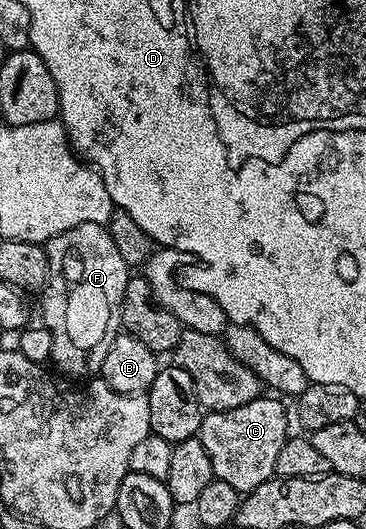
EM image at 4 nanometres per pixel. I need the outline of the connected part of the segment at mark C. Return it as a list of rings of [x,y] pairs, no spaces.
[[[261,395],[243,407],[208,412],[202,418],[197,436],[201,443],[205,443],[205,452],[209,454],[209,463],[213,463],[216,481],[229,483],[229,487],[242,495],[253,491],[253,487],[261,487],[261,483],[275,476],[277,455],[281,455],[281,447],[289,436],[289,409],[282,403],[278,396]]]

